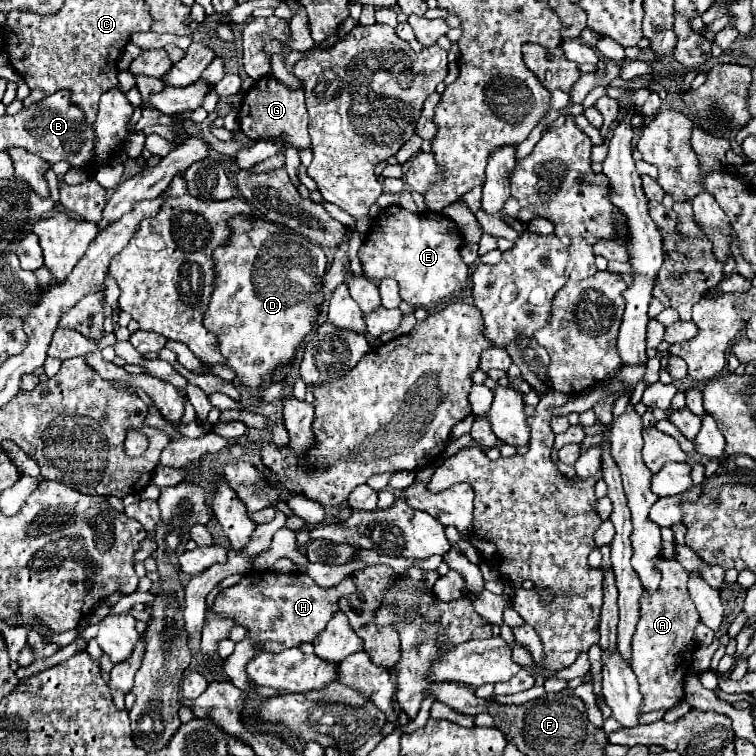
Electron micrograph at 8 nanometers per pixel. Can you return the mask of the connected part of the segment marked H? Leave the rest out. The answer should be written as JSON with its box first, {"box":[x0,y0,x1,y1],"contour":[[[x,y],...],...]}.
{"box":[212,574,354,690],"contour":[[[278,574],[276,580],[268,582],[260,576],[260,584],[256,586],[244,586],[242,582],[224,588],[212,604],[214,612],[228,614],[236,620],[236,624],[248,628],[248,636],[236,644],[236,650],[226,658],[224,662],[224,672],[230,678],[230,682],[240,688],[240,690],[252,690],[254,684],[246,678],[244,666],[248,660],[252,660],[258,652],[252,650],[252,644],[262,642],[266,652],[282,652],[286,648],[298,646],[300,642],[312,642],[330,622],[332,614],[338,610],[338,598],[352,594],[354,582],[352,580],[342,580],[338,586],[326,590],[320,588],[310,576],[304,574]]]}

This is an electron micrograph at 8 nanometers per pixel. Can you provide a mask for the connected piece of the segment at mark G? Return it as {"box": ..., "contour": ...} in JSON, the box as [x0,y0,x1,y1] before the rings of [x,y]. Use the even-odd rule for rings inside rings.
{"box":[238,74,310,172],"contour":[[[272,74],[260,78],[244,96],[244,102],[242,102],[240,112],[238,112],[238,124],[240,124],[240,130],[252,140],[282,138],[282,142],[284,142],[284,148],[276,156],[270,156],[268,160],[252,166],[250,172],[266,172],[266,170],[282,168],[288,146],[294,146],[296,150],[310,148],[310,136],[308,136],[308,130],[306,130],[308,128],[308,112],[306,112],[306,104],[304,104],[304,84],[302,84],[302,80],[300,80],[300,88],[290,90],[286,84],[282,84]]]}

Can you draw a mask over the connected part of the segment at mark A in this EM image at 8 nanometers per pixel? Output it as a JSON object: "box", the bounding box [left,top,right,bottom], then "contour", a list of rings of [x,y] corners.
{"box":[632,558,696,712],"contour":[[[662,558],[658,562],[662,580],[656,594],[642,594],[640,598],[640,620],[632,638],[632,670],[638,678],[640,692],[644,696],[642,712],[652,712],[660,708],[672,708],[684,698],[684,662],[692,660],[694,644],[694,624],[696,610],[686,588],[688,572],[672,560]]]}

